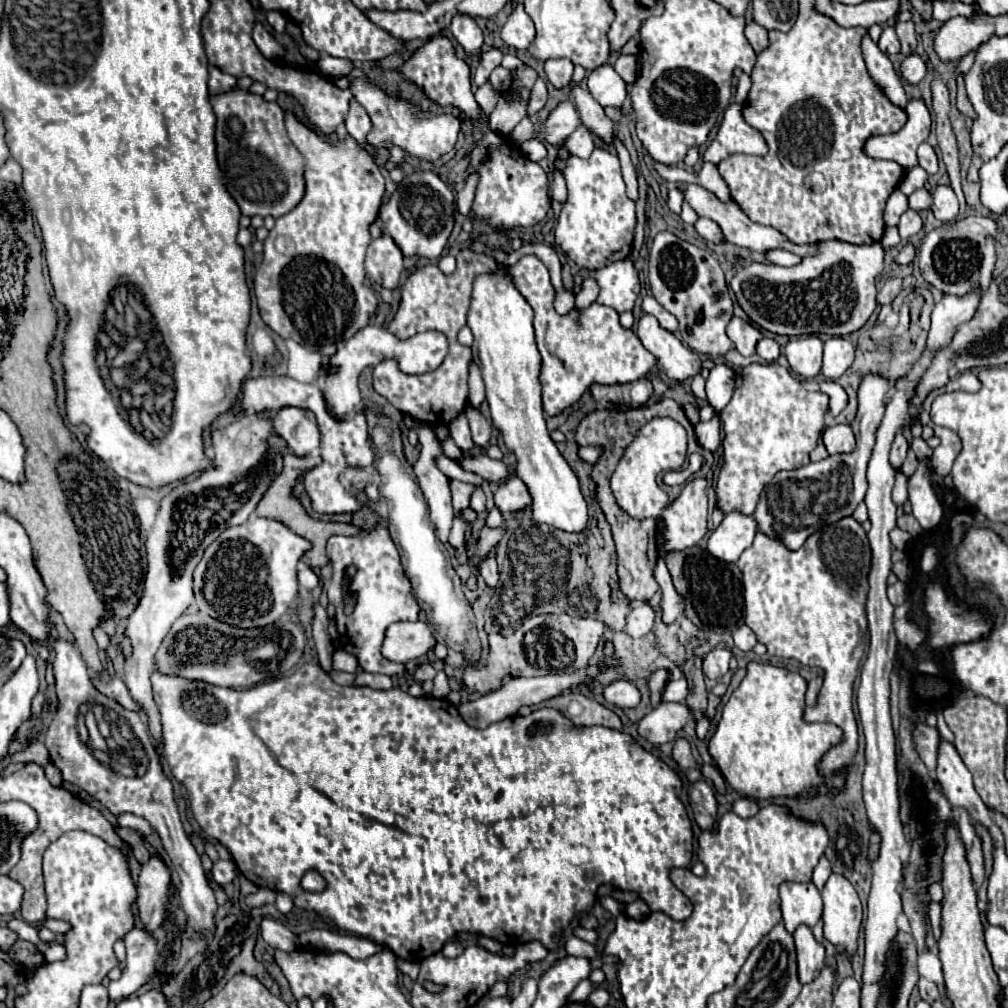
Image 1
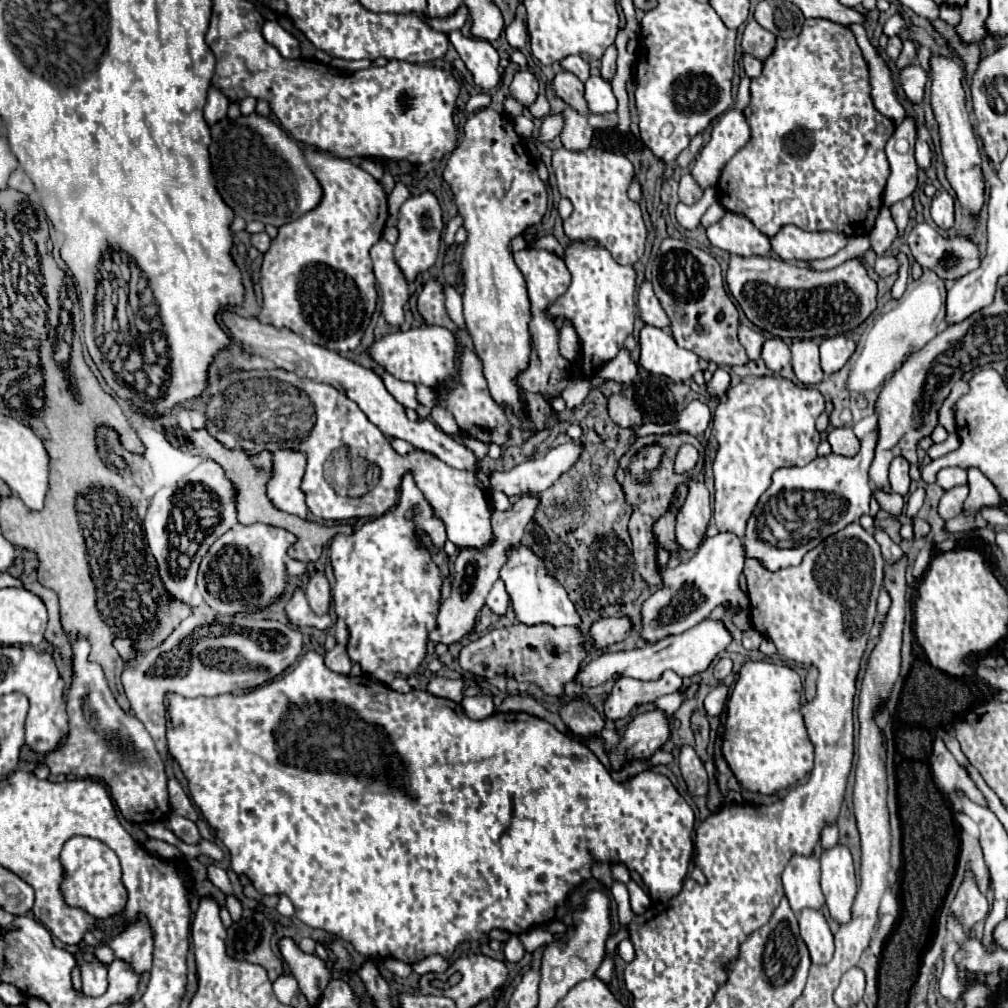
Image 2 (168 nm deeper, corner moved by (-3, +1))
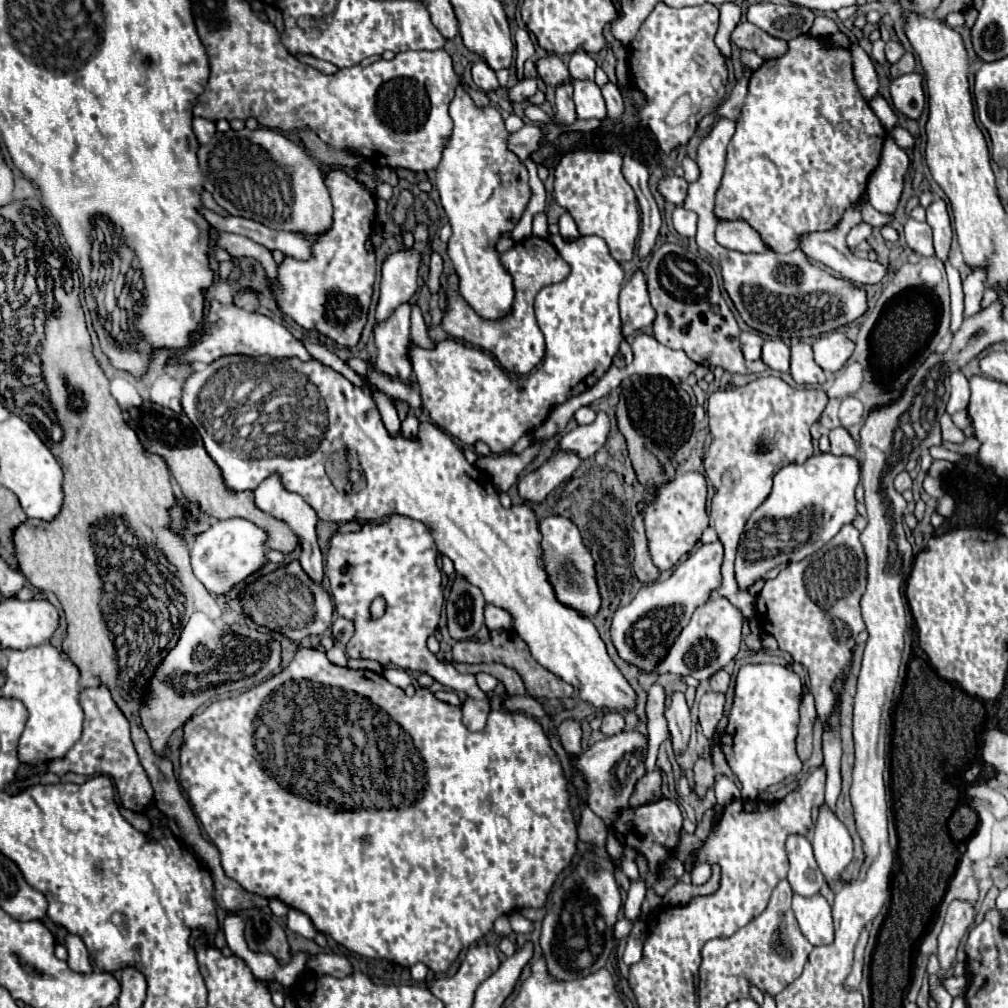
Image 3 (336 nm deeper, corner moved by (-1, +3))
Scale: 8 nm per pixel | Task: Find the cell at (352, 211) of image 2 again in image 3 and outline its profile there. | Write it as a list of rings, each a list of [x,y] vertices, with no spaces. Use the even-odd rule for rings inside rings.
[[[332,167],[324,183],[330,191],[334,217],[332,227],[318,237],[300,233],[312,243],[312,255],[306,261],[284,257],[278,265],[276,279],[268,279],[278,309],[288,315],[304,331],[318,331],[332,339],[340,347],[356,347],[360,333],[366,325],[372,285],[376,277],[376,257],[372,249],[366,249],[376,219],[374,195],[352,175],[340,167]]]

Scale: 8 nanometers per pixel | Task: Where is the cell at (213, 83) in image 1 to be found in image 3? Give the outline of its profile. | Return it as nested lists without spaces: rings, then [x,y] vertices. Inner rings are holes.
[[[196,117],[194,119],[194,133],[200,141],[200,145],[208,143],[208,139],[216,133],[216,123],[212,119],[202,119],[202,117]]]

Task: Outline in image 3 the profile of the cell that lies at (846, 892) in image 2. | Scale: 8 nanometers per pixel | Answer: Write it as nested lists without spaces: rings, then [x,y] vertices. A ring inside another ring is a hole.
[[[824,805],[820,807],[820,815],[814,825],[812,847],[830,889],[840,889],[844,883],[844,871],[852,861],[852,839],[844,823]]]

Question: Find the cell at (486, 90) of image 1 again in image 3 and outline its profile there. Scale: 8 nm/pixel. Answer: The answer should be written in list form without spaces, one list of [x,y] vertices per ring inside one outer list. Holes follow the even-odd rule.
[[[480,59],[472,65],[472,79],[482,91],[494,91],[500,85],[496,79],[496,73],[488,67],[488,63],[484,63],[484,59]]]

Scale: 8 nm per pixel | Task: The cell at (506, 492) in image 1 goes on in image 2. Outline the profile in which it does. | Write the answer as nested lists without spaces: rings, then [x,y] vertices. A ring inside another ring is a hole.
[[[568,441],[564,445],[548,449],[544,457],[516,465],[512,471],[492,471],[490,487],[502,491],[508,497],[520,497],[522,493],[542,493],[546,491],[562,473],[570,471],[580,455],[584,445],[580,441]]]

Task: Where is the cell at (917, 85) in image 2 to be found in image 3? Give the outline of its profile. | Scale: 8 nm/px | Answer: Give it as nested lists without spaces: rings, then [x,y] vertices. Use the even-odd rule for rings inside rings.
[[[906,73],[896,77],[890,85],[894,107],[910,119],[918,119],[926,103],[922,81],[924,77],[920,73]]]

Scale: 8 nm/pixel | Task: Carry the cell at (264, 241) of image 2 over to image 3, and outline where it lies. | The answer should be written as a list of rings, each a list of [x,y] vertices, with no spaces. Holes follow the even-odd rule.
[[[220,233],[218,245],[236,259],[240,259],[240,257],[256,259],[266,269],[266,275],[270,275],[272,279],[276,277],[276,263],[272,259],[272,253],[264,245],[260,245],[248,237],[242,237],[242,235],[232,235],[232,233]]]

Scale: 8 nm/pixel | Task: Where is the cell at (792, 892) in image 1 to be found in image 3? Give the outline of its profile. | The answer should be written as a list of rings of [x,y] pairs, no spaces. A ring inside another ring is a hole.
[[[790,835],[786,839],[786,853],[790,859],[788,881],[794,893],[812,897],[824,885],[824,877],[816,865],[812,845],[802,835]]]

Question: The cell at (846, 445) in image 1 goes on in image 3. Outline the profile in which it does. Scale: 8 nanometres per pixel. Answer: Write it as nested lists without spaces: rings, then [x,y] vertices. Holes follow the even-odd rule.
[[[842,427],[830,431],[830,445],[834,455],[856,455],[856,441],[850,437],[850,433]]]

